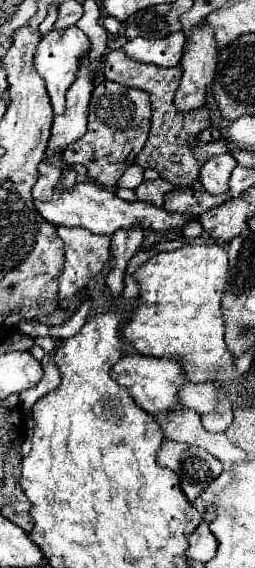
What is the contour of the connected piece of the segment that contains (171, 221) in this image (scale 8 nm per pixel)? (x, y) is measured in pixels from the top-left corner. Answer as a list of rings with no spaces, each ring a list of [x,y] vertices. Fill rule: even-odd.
[[[77,182],[71,190],[63,188],[59,192],[53,194],[51,200],[41,202],[41,200],[33,200],[37,212],[55,226],[77,226],[77,228],[85,228],[93,234],[113,234],[119,228],[131,228],[133,224],[141,224],[143,228],[151,228],[151,230],[169,230],[169,228],[181,228],[191,216],[181,216],[181,214],[169,214],[163,212],[163,208],[157,208],[153,204],[145,204],[145,202],[125,202],[121,198],[117,198],[117,194],[113,190],[101,188],[93,182]]]

